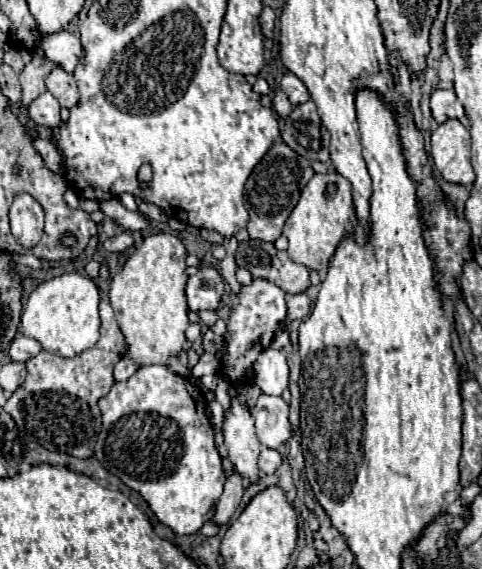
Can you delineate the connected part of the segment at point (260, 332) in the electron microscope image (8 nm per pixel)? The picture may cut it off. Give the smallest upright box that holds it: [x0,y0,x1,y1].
[222,279,286,385]

